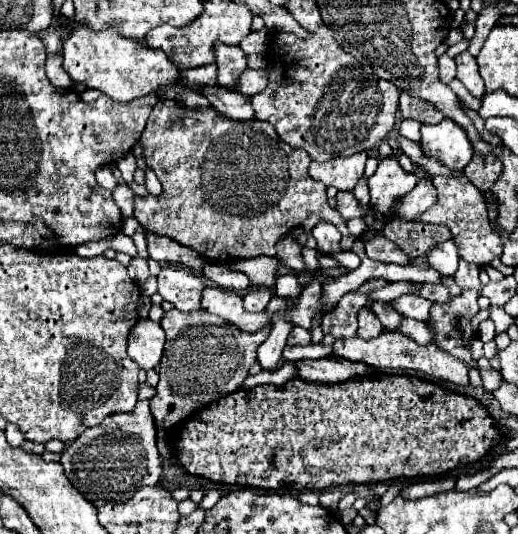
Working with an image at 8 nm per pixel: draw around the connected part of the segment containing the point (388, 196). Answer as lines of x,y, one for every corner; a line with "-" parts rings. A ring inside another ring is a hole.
393,157
381,159
377,171
367,179
371,193
371,207
387,217
389,203
407,195
417,185
417,181
419,179
415,175
405,173

